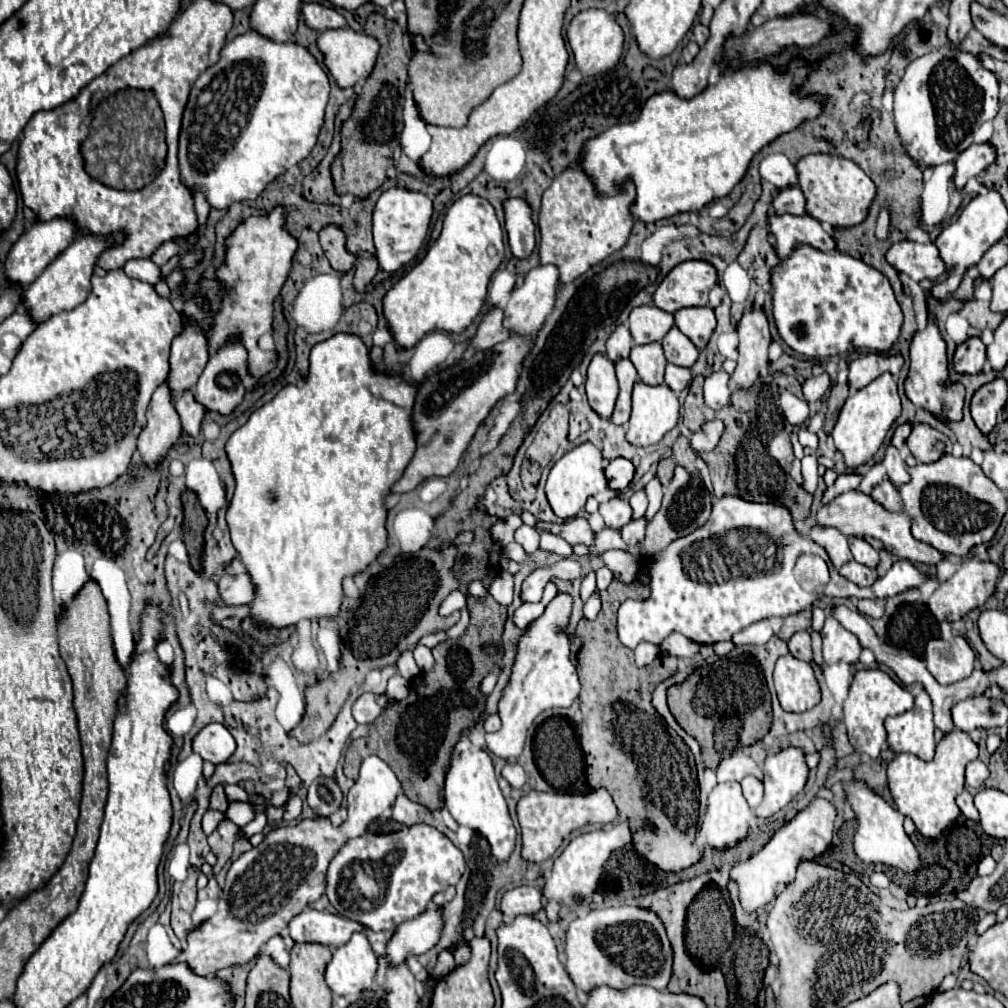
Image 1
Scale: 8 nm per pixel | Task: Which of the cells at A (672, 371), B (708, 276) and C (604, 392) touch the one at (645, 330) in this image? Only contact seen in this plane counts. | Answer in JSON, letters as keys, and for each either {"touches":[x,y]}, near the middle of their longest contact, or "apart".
{"A":"apart","B":{"touches":[662,309]},"C":"apart"}

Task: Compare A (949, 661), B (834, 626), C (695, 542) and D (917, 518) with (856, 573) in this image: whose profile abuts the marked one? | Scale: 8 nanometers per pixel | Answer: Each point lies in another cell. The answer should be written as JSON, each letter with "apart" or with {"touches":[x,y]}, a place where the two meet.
{"A":"apart","B":"apart","C":{"touches":[855,582]},"D":"apart"}

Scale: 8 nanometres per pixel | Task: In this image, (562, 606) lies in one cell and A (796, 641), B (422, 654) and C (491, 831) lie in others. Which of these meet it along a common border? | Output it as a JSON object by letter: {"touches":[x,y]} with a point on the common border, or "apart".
{"A":"apart","B":"apart","C":{"touches":[489,752]}}

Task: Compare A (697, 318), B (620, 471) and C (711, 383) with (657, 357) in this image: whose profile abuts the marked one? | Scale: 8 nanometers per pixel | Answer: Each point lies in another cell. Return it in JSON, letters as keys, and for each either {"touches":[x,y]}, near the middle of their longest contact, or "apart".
{"A":"apart","B":"apart","C":"apart"}

